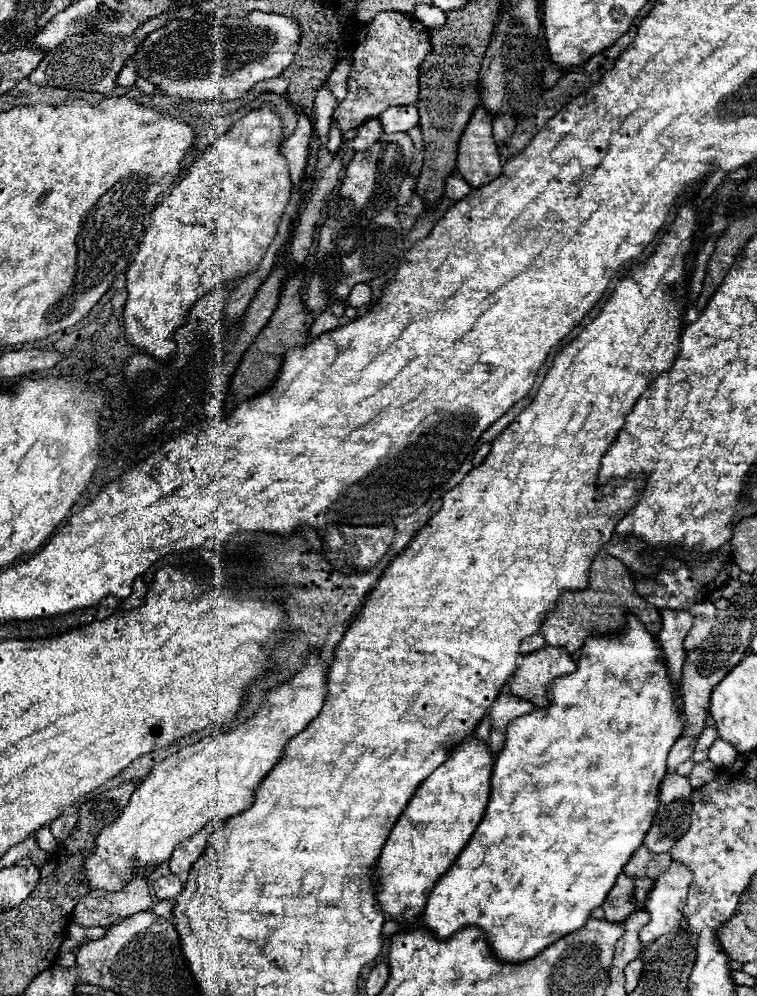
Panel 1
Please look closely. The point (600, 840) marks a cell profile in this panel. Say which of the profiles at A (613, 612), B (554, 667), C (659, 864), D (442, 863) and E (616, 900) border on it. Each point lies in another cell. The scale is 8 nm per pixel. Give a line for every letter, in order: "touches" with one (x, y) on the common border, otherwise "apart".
A: touches (621, 632)
B: touches (558, 676)
C: touches (630, 858)
D: touches (466, 842)
E: touches (610, 889)

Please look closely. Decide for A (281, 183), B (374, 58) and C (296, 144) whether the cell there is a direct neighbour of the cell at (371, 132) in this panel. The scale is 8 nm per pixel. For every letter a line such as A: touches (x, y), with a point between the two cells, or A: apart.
A: apart
B: touches (366, 120)
C: apart

